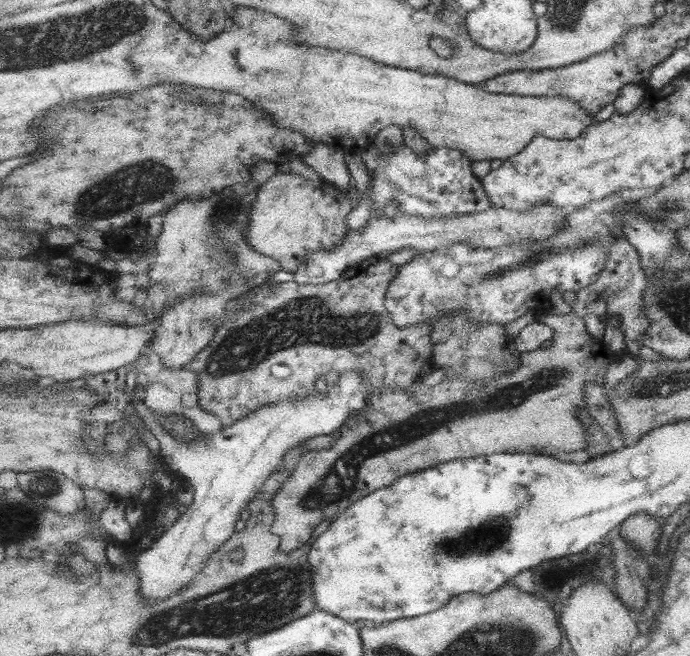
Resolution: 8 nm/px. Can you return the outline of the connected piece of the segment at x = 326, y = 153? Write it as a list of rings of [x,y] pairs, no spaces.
[[[312,143],[310,153],[304,156],[304,164],[314,169],[321,178],[346,190],[354,185],[343,149],[327,146],[325,143]]]

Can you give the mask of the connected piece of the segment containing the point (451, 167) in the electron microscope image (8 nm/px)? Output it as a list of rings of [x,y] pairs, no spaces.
[[[371,143],[361,155],[372,176],[371,200],[359,198],[359,204],[346,218],[351,230],[360,230],[368,225],[374,210],[385,210],[395,199],[399,210],[423,218],[445,218],[456,214],[483,212],[491,207],[491,198],[487,195],[482,179],[474,173],[472,160],[460,150],[447,147],[433,147],[427,154],[415,154],[406,144],[396,150],[397,153],[384,155]]]

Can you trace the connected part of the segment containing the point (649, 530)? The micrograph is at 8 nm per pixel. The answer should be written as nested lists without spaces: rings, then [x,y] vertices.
[[[646,512],[630,514],[616,527],[614,534],[627,538],[627,542],[643,554],[653,554],[659,536],[659,522],[653,519]]]

